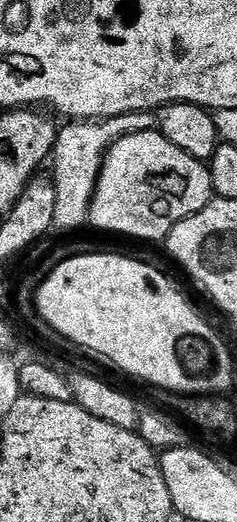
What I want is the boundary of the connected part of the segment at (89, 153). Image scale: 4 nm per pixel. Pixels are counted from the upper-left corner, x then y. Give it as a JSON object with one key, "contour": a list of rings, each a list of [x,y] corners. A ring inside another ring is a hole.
{"contour":[[[151,112],[127,113],[117,117],[105,117],[102,121],[72,121],[59,130],[56,146],[52,148],[50,180],[54,187],[53,226],[68,233],[89,224],[88,208],[92,203],[92,192],[99,177],[100,164],[109,147],[128,133],[148,131],[153,128],[154,117]]]}

